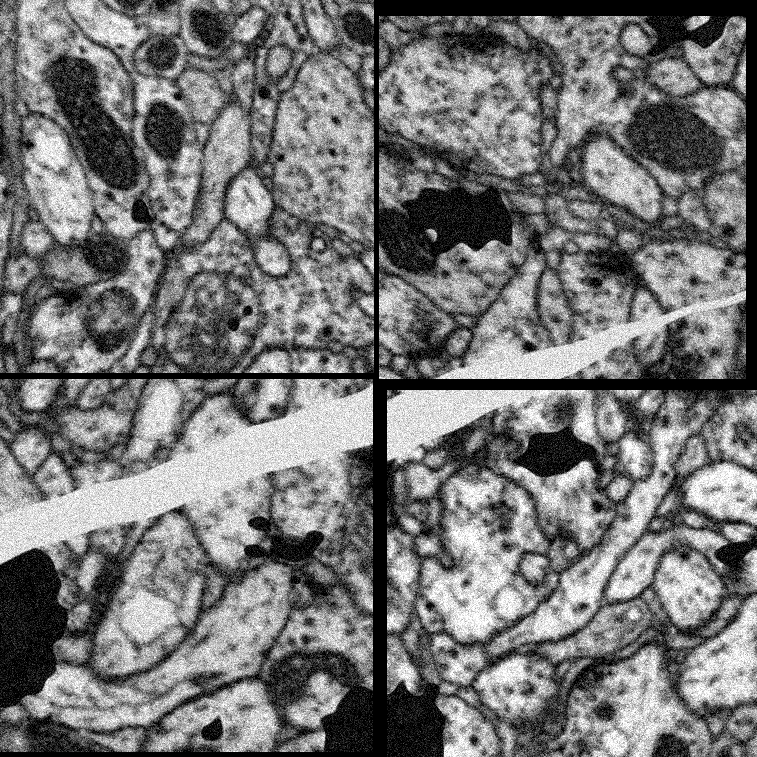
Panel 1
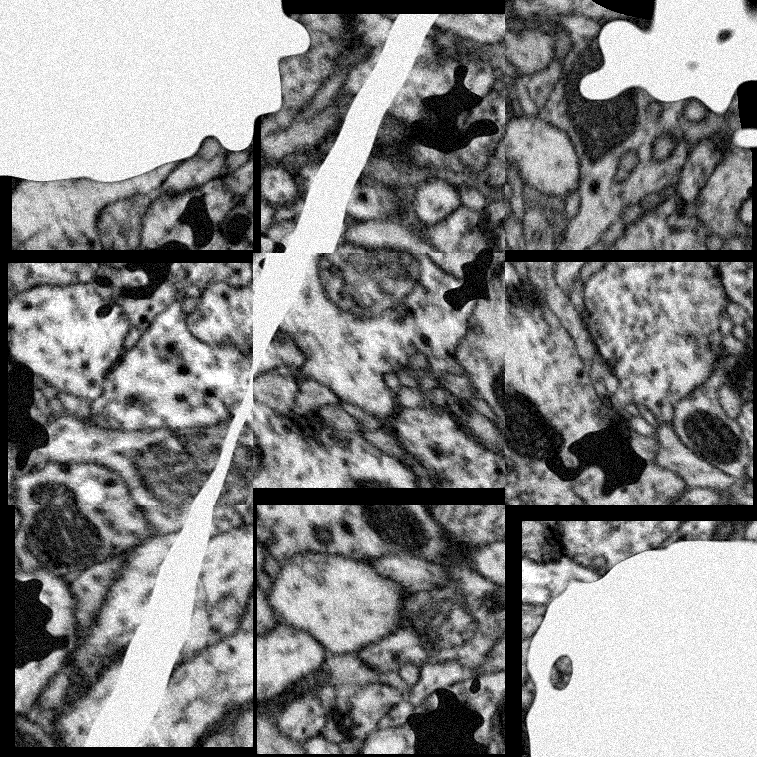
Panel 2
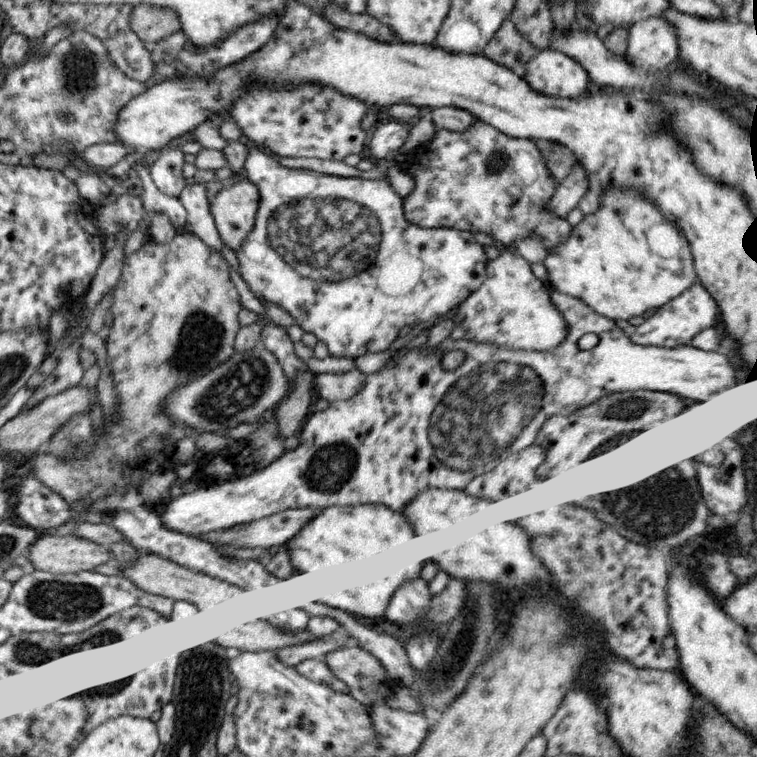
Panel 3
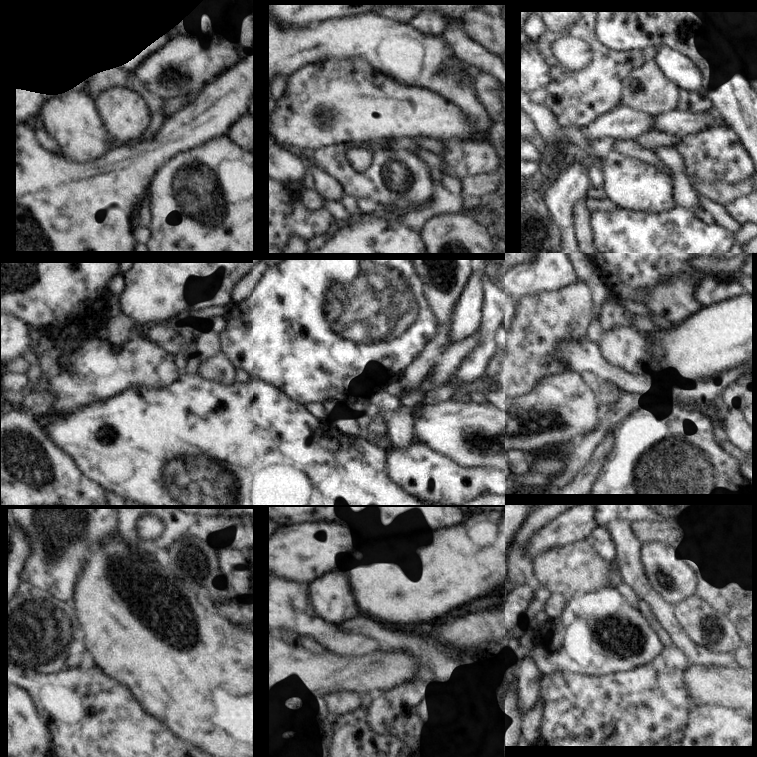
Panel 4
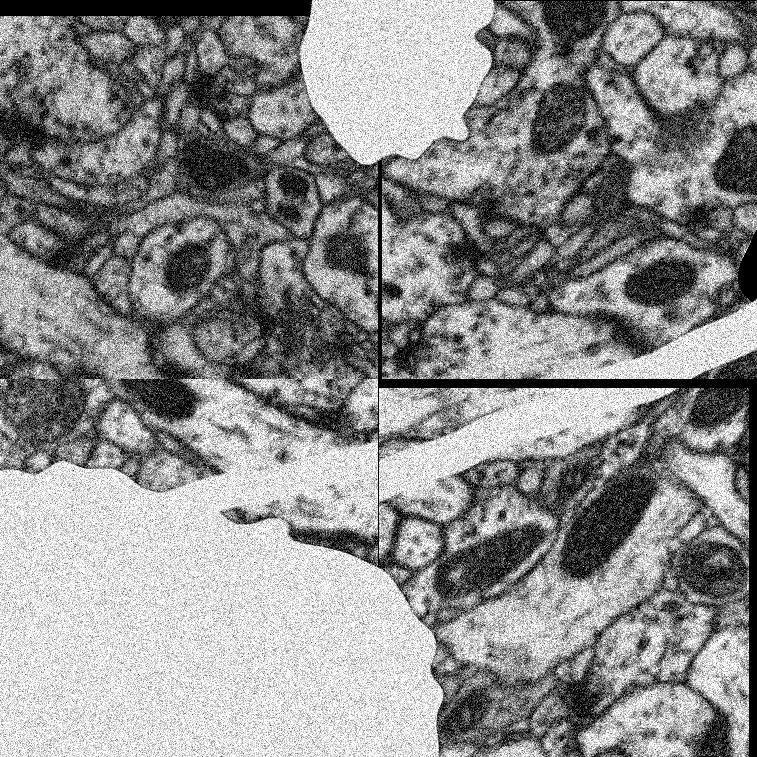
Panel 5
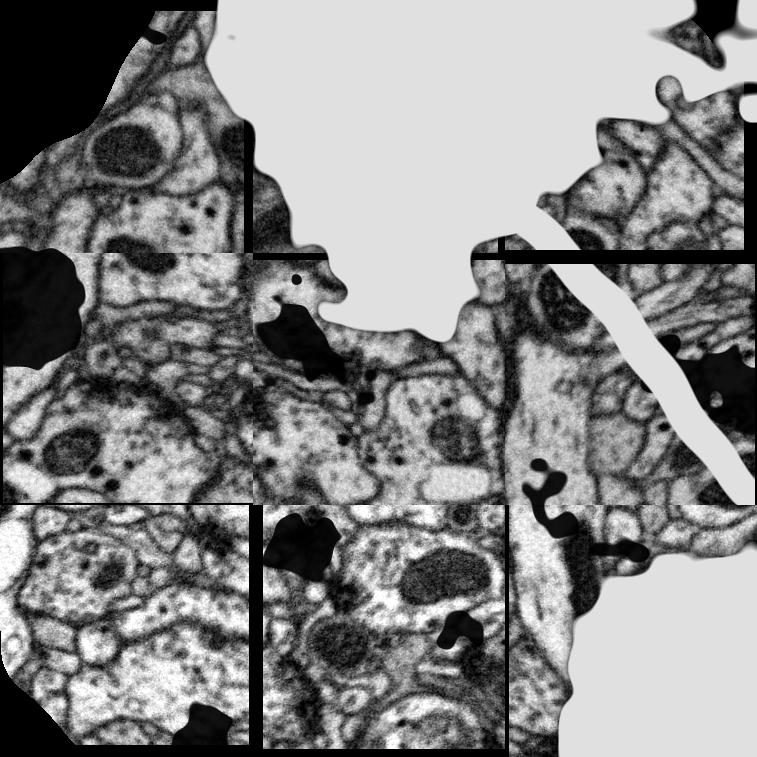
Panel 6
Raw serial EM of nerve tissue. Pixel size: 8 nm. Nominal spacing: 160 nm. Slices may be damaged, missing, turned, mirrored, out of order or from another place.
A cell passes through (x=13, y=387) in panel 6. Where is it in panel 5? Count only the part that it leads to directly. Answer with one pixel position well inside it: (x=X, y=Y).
(x=680, y=78)

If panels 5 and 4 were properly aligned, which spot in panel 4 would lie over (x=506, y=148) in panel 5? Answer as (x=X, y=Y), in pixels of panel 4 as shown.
(x=244, y=207)

